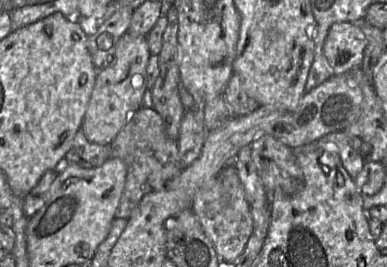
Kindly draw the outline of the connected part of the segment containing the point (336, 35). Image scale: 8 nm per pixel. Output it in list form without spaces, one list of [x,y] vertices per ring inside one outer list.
[[[334,23],[328,32],[323,53],[335,75],[345,75],[363,63],[366,39],[360,23]]]

